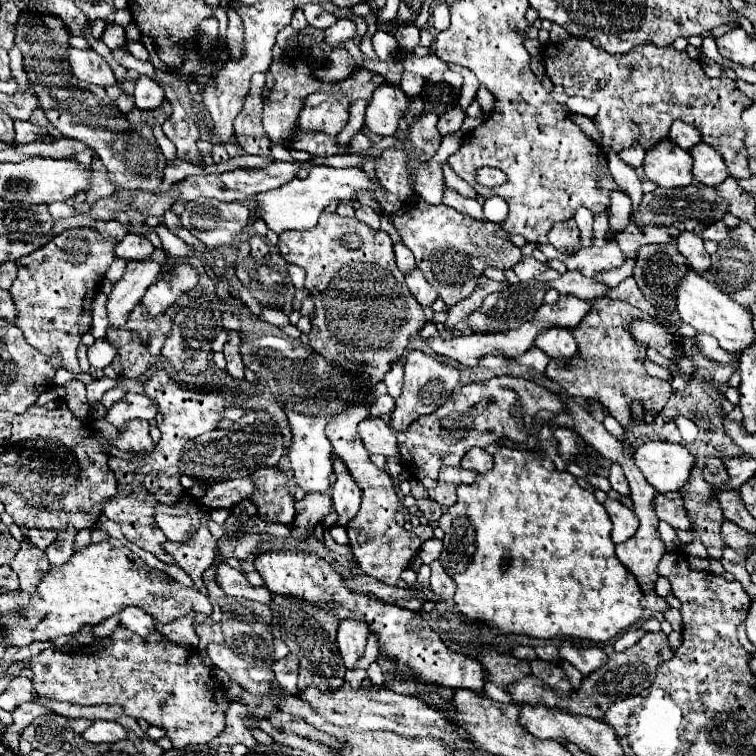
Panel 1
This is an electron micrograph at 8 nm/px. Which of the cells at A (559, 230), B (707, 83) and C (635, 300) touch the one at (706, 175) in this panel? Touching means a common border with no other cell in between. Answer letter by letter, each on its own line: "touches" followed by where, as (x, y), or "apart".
A: apart
B: touches (719, 154)
C: apart

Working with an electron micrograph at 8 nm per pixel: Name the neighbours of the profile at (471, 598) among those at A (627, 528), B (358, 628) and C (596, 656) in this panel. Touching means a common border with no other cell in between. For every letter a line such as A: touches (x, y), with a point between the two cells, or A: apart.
A: touches (611, 524)
B: apart
C: touches (571, 638)

